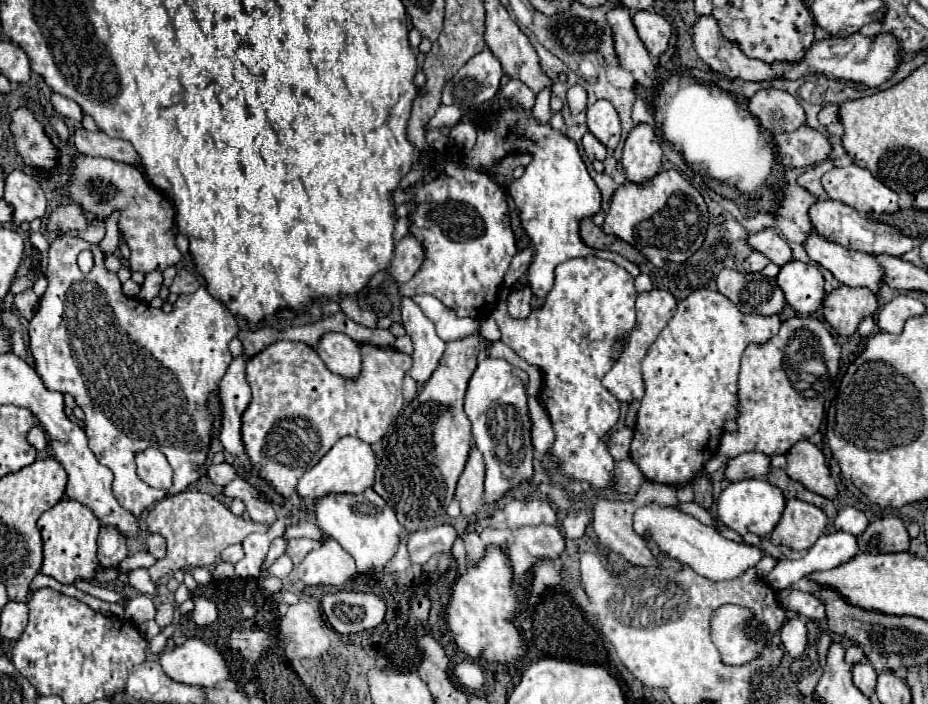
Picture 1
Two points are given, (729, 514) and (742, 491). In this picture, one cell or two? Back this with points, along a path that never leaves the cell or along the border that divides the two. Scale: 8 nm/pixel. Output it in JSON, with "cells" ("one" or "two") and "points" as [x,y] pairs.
{"cells":"one","points":[[729,499]]}

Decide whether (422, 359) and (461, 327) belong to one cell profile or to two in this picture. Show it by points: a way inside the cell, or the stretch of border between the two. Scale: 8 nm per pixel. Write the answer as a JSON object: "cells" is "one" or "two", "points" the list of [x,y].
{"cells":"two","points":[[413,297],[413,300],[421,307],[421,310],[435,323],[437,336],[446,343]]}

